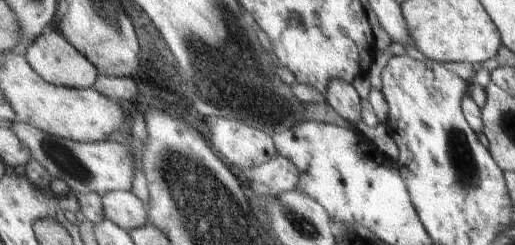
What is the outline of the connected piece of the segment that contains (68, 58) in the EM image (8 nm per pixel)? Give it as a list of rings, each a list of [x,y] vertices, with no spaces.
[[[53,31],[49,35],[37,37],[25,54],[33,69],[37,71],[48,83],[63,85],[63,87],[75,87],[78,89],[90,89],[96,86],[99,77],[97,67],[75,45],[59,31]]]

